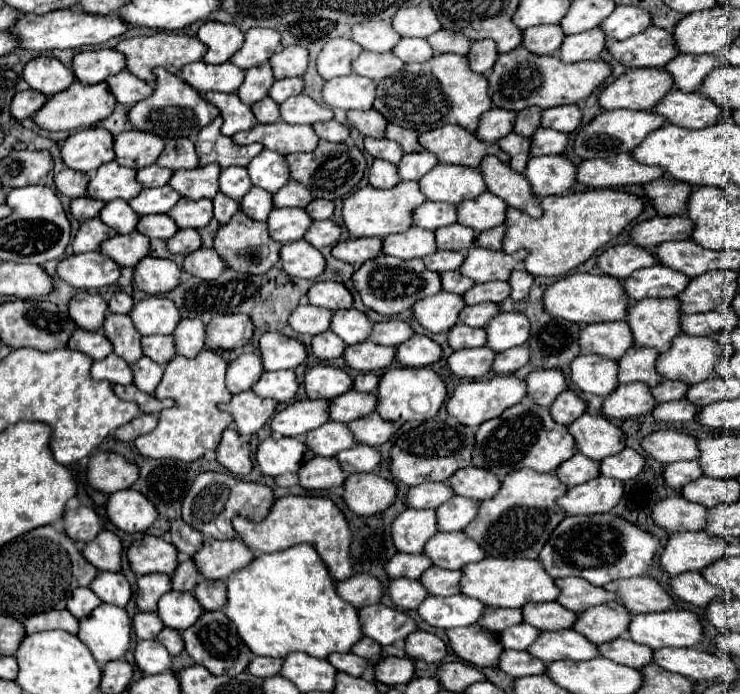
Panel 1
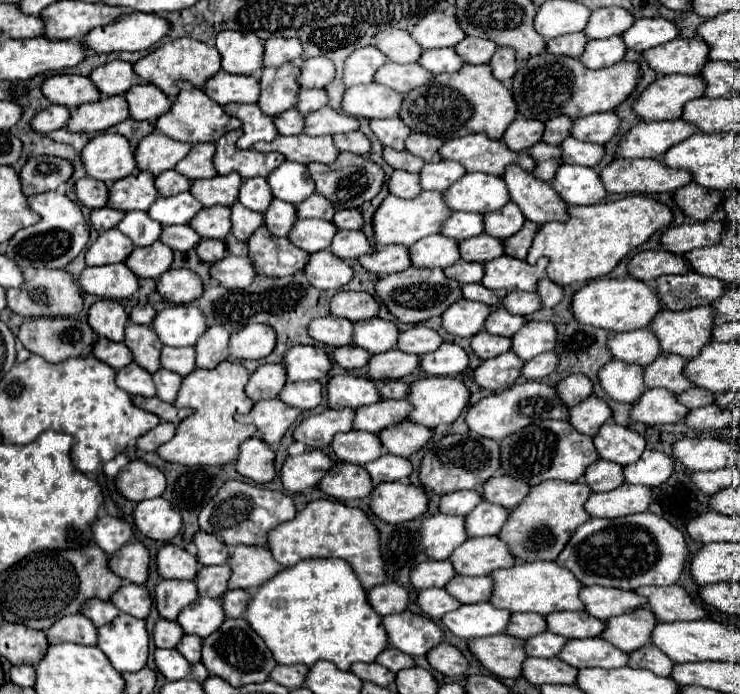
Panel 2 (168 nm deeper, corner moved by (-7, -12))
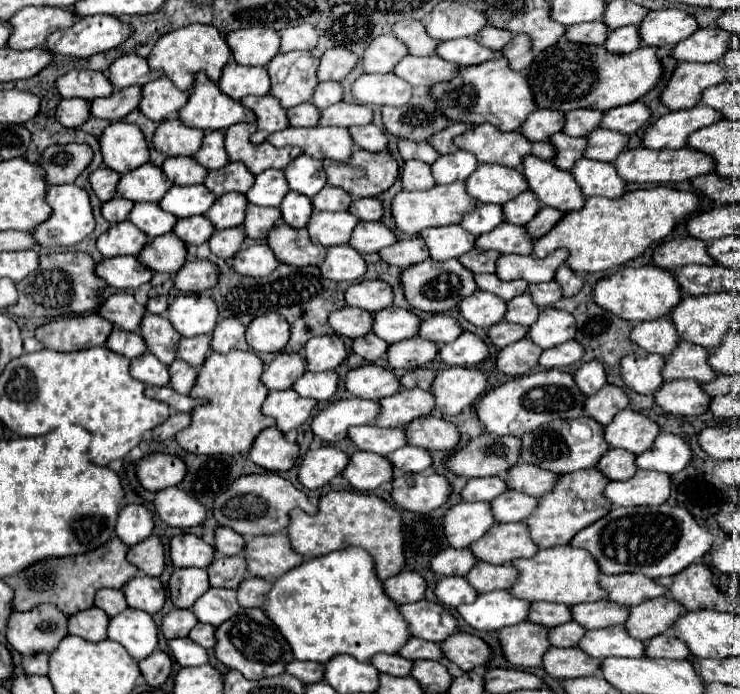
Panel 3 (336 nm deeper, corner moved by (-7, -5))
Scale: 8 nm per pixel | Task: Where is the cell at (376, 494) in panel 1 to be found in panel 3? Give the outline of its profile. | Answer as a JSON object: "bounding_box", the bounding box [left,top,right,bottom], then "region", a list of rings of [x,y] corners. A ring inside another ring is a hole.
{"bounding_box":[391,473,449,513],"region":[[[405,473],[393,479],[391,499],[397,507],[415,513],[429,513],[449,497],[449,483],[437,473]]]}

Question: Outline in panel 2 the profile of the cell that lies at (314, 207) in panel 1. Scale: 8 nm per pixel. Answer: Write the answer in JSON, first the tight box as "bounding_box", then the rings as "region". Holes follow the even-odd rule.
{"bounding_box":[333,208,363,230],"region":[[[351,208],[351,210],[339,210],[333,218],[335,226],[339,230],[361,230],[363,228],[363,214],[359,208]]]}

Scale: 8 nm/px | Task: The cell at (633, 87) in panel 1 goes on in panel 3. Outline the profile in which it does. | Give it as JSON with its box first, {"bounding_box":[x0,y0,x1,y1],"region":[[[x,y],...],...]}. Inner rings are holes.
{"bounding_box":[659,63,723,111],"region":[[[679,63],[661,91],[659,101],[669,111],[691,109],[699,103],[703,89],[723,79],[723,63]]]}

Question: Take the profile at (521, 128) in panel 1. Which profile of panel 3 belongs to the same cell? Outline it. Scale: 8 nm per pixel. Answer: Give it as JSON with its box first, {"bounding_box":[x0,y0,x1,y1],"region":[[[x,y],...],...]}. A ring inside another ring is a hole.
{"bounding_box":[563,109,603,137],"region":[[[575,109],[571,113],[565,113],[563,133],[567,133],[569,137],[585,137],[589,131],[599,127],[601,115],[603,113],[595,109]]]}

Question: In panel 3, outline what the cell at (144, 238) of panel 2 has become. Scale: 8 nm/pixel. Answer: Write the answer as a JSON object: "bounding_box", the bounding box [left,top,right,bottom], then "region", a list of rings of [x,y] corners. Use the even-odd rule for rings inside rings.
{"bounding_box":[129,203,177,239],"region":[[[143,203],[135,205],[129,213],[129,221],[139,227],[149,239],[165,235],[173,229],[177,217],[171,213],[163,213],[157,203]]]}

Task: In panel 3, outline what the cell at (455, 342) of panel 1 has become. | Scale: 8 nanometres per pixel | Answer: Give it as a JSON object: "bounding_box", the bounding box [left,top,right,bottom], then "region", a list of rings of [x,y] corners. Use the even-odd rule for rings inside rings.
{"bounding_box":[489,321,527,349],"region":[[[501,321],[497,325],[493,325],[489,329],[489,341],[497,347],[497,349],[503,349],[507,347],[509,343],[515,343],[519,339],[523,339],[527,335],[527,327],[523,325],[513,325],[513,323],[507,323],[507,321]],[[497,341],[505,341],[505,343],[497,343]]]}

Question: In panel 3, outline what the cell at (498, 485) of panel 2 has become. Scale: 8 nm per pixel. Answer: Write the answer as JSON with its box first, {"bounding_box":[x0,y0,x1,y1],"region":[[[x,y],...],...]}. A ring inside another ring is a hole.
{"bounding_box":[505,463,559,497],"region":[[[517,463],[507,471],[505,483],[513,491],[533,495],[533,497],[541,497],[543,493],[547,493],[551,489],[551,485],[557,481],[557,477],[559,475],[547,473],[535,465]]]}

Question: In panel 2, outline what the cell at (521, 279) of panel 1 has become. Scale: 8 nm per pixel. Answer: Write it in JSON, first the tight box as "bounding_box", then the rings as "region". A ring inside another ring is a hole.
{"bounding_box":[537,278,563,308],"region":[[[543,278],[539,282],[539,288],[537,288],[541,300],[543,300],[543,308],[553,308],[555,304],[559,304],[563,300],[563,288],[555,282],[551,282],[549,278]]]}

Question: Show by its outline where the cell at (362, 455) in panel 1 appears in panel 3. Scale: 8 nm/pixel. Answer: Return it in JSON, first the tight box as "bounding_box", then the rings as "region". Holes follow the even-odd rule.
{"bounding_box":[385,445,431,475],"region":[[[405,445],[389,455],[385,455],[387,461],[391,461],[395,475],[403,475],[403,473],[417,473],[417,471],[425,471],[431,467],[431,455],[427,449],[419,449],[413,445]]]}

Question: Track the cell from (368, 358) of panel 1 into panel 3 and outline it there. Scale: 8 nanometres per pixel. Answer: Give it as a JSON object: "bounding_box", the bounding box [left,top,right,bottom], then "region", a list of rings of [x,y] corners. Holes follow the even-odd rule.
{"bounding_box":[387,337,439,371],"region":[[[411,337],[411,339],[405,339],[405,341],[393,343],[387,349],[389,369],[407,367],[405,371],[409,371],[409,369],[415,369],[415,367],[423,367],[437,357],[437,349],[439,349],[437,343],[423,341],[421,337]]]}

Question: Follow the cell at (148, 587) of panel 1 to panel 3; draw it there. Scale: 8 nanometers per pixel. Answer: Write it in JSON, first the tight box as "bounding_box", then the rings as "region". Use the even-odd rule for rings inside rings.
{"bounding_box":[169,569,209,609],"region":[[[175,569],[169,579],[169,599],[179,609],[189,609],[207,589],[209,579],[205,569]]]}

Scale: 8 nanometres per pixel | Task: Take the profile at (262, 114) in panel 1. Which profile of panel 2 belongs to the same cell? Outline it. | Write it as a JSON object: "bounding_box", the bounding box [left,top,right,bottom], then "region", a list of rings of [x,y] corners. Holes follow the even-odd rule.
{"bounding_box":[275,108,305,134],"region":[[[291,108],[291,110],[287,110],[275,118],[275,126],[277,126],[279,134],[301,134],[305,130],[303,120],[305,120],[303,114],[299,114],[295,108]],[[281,130],[287,130],[287,132],[281,132]]]}

